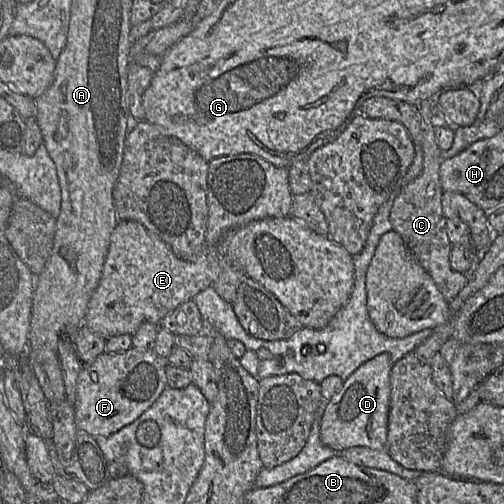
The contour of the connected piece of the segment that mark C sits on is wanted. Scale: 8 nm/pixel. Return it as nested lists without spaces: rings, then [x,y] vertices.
[[[434,99],[423,100],[417,106],[421,115],[423,135],[423,170],[417,178],[405,184],[394,198],[389,221],[392,230],[401,236],[416,261],[431,276],[444,298],[450,302],[464,288],[468,276],[465,273],[454,271],[450,266],[452,244],[447,235],[446,218],[443,215],[441,203],[443,193],[439,176],[441,150],[437,146],[435,128],[431,124]]]

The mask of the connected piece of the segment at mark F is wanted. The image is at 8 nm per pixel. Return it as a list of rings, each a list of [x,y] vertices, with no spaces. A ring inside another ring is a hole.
[[[132,347],[125,352],[104,352],[89,366],[84,366],[78,375],[74,403],[78,430],[92,436],[109,436],[135,421],[168,386],[166,365],[154,351]]]

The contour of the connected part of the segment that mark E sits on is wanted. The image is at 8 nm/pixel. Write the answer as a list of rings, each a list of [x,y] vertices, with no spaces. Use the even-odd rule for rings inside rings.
[[[291,215],[265,218],[244,225],[228,233],[217,246],[205,246],[194,261],[178,258],[166,243],[140,223],[119,220],[110,235],[102,275],[88,303],[84,323],[104,339],[121,334],[133,335],[144,322],[159,325],[181,303],[192,300],[196,294],[212,286],[225,265],[236,265],[245,276],[271,292],[303,327],[315,330],[325,328],[346,305],[355,279],[353,256],[329,236],[315,233]]]

